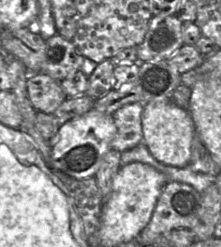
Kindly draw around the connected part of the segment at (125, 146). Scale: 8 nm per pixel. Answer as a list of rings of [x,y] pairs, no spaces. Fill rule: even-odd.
[[[141,103],[126,104],[111,115],[117,131],[111,141],[111,148],[123,152],[143,141],[141,115],[144,105]]]

